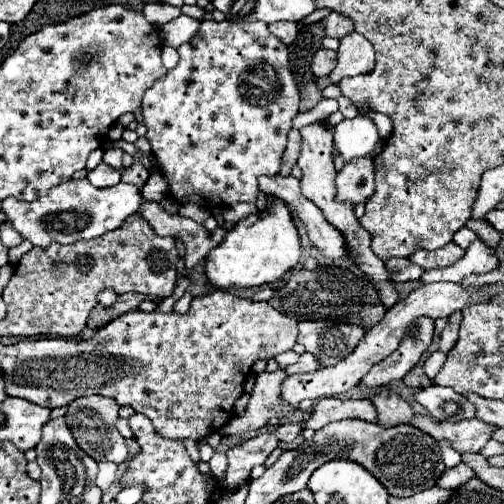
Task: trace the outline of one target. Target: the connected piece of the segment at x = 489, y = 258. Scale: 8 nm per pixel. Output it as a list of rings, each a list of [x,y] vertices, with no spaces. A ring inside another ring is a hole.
[[[480,239],[472,241],[470,247],[466,249],[464,257],[458,259],[454,265],[444,267],[444,269],[428,269],[424,271],[424,277],[420,279],[422,283],[434,283],[434,281],[460,281],[470,273],[486,273],[492,271],[498,265],[496,249],[488,247]]]

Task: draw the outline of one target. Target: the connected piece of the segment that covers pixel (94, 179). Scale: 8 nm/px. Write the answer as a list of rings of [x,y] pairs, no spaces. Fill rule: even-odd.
[[[100,163],[94,171],[88,173],[88,181],[98,187],[98,189],[106,189],[106,187],[112,187],[112,185],[118,185],[122,179],[122,169],[114,169],[106,163]]]

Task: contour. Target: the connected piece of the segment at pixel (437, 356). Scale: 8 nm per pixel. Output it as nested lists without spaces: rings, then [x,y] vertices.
[[[441,351],[433,352],[423,365],[424,372],[430,379],[434,379],[440,371],[440,367],[444,365],[446,354]]]

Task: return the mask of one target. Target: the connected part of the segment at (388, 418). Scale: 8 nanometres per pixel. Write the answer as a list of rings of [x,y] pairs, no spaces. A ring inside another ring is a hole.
[[[388,389],[376,391],[370,397],[370,401],[378,409],[378,423],[382,427],[408,423],[408,419],[412,419],[412,415],[414,415],[412,407],[402,397],[398,393],[394,393],[394,391],[388,391]]]

